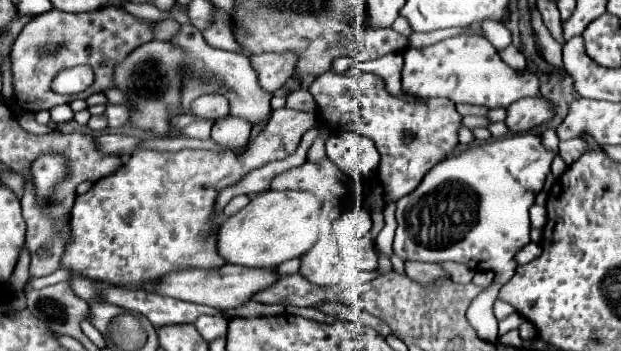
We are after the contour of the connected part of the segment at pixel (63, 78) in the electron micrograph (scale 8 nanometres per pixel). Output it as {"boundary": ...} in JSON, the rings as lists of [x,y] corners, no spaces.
{"boundary":[[[75,66],[61,70],[53,80],[51,88],[59,94],[77,94],[93,84],[93,70],[89,66]]]}

